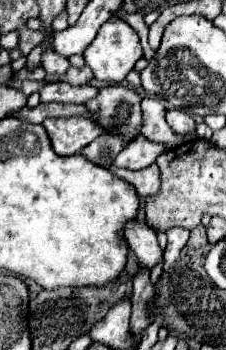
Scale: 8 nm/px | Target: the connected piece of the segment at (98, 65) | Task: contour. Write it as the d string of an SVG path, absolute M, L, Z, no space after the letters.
M118 19L106 21L84 53L94 79L108 83L122 83L140 57L142 47L136 31Z

